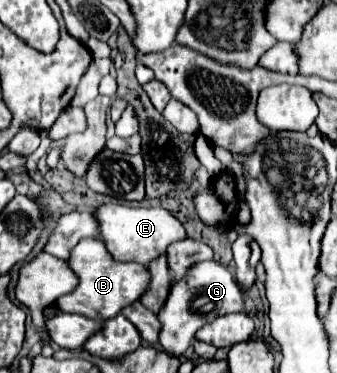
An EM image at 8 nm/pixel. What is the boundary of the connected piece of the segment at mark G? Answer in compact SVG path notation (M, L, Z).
M213 260L199 262L195 264L195 268L191 268L187 278L173 282L171 286L171 296L167 298L167 304L159 312L159 322L163 324L159 344L163 346L165 352L173 356L183 356L183 352L189 348L199 328L203 328L205 324L213 322L223 314L243 312L243 310L245 310L245 298L233 274L219 262Z

